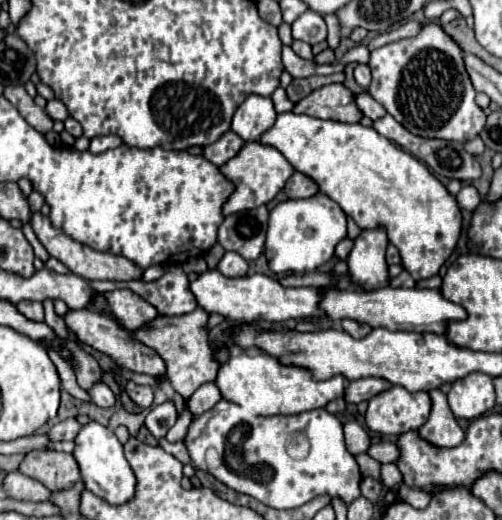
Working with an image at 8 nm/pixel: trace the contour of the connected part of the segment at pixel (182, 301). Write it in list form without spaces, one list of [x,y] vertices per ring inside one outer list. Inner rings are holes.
[[[179,264],[169,266],[169,270],[155,282],[143,282],[143,280],[129,280],[128,282],[87,280],[87,282],[99,292],[122,288],[133,290],[145,302],[151,302],[151,306],[155,306],[159,314],[181,316],[197,308],[195,296],[189,292],[187,274],[183,272]]]

